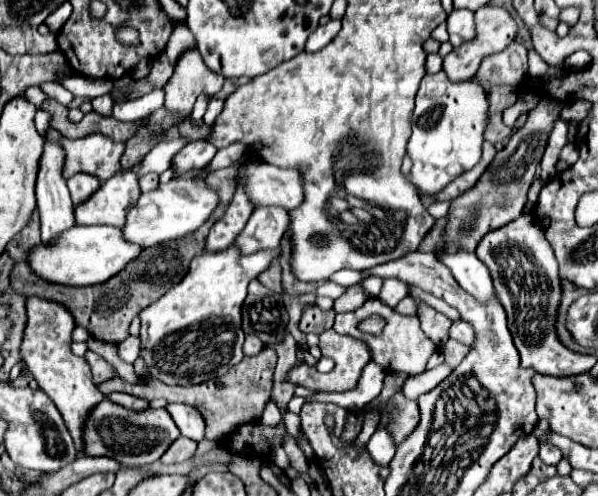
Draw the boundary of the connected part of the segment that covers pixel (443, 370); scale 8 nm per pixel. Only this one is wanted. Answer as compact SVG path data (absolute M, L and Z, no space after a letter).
M440 363L440 365L434 367L434 369L426 369L424 373L406 379L402 391L404 391L406 397L418 399L422 393L432 391L432 389L434 389L434 387L436 387L436 385L450 373L450 371L452 371L452 367L450 367L448 363Z

